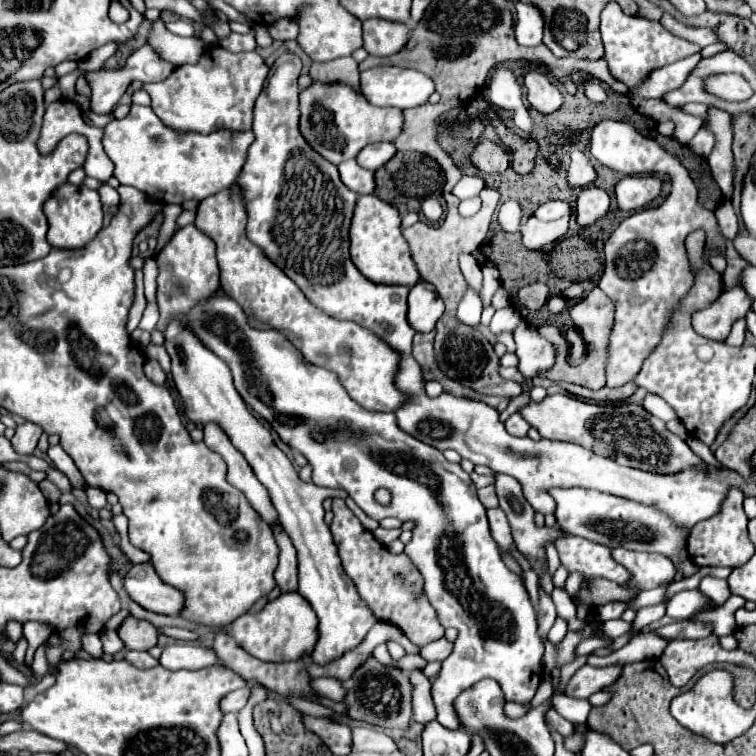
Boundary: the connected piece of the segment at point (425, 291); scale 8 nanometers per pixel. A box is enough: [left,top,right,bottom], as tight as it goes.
[408,279,444,333]

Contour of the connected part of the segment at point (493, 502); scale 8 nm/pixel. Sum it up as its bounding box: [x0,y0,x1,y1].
[478,485,499,507]

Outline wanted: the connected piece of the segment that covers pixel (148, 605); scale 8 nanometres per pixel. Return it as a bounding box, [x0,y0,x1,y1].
[124,563,184,615]

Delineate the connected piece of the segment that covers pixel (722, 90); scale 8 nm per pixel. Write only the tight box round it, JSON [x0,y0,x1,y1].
[704,73,752,101]

